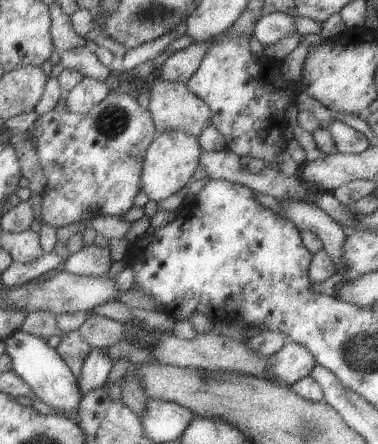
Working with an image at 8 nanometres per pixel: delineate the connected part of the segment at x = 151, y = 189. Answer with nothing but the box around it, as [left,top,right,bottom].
[141,130,204,202]

